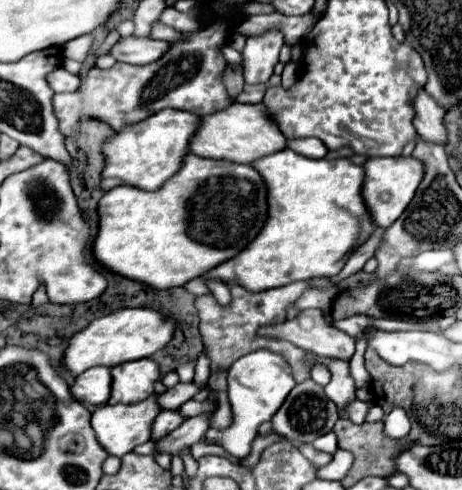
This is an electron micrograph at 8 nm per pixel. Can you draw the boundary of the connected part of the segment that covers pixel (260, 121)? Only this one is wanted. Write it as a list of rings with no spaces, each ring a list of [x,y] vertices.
[[[233,103],[225,111],[217,111],[217,115],[201,117],[201,129],[197,131],[197,135],[193,135],[189,143],[189,149],[193,155],[225,159],[235,163],[253,163],[285,147],[287,147],[287,139],[281,133],[277,121],[269,115],[269,109],[265,107],[265,103],[257,103],[257,105]]]

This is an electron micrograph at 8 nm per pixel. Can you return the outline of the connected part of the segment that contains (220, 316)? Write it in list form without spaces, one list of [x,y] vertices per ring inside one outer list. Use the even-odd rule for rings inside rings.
[[[317,277],[313,281],[299,281],[299,283],[291,283],[285,287],[277,287],[277,289],[267,289],[267,291],[259,291],[259,293],[251,293],[239,285],[233,287],[233,301],[227,307],[221,307],[217,303],[217,299],[213,297],[213,293],[201,295],[195,299],[195,307],[199,311],[201,317],[201,337],[203,337],[203,345],[207,349],[207,355],[211,359],[211,369],[229,369],[239,357],[253,353],[261,347],[281,353],[285,355],[285,359],[289,359],[291,367],[293,367],[293,377],[297,379],[297,383],[305,381],[311,377],[311,369],[305,365],[305,351],[299,347],[293,347],[291,343],[281,343],[281,341],[273,341],[273,339],[265,339],[257,335],[257,329],[263,325],[273,325],[273,323],[281,323],[281,319],[287,317],[287,305],[295,303],[311,285],[315,285],[317,289],[333,289],[335,286],[333,281],[327,277]]]

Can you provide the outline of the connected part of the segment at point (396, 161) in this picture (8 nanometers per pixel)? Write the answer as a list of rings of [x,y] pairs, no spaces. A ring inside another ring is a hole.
[[[373,157],[365,161],[365,187],[363,187],[363,199],[369,205],[369,211],[373,215],[373,221],[377,227],[389,227],[397,217],[405,211],[405,207],[411,203],[423,175],[425,167],[415,157]]]

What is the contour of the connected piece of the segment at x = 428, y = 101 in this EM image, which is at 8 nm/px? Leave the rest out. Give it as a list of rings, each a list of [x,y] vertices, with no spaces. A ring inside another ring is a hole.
[[[421,87],[421,91],[415,95],[413,107],[415,107],[413,125],[417,127],[421,139],[445,145],[445,127],[443,127],[445,109],[425,91],[425,87]]]

